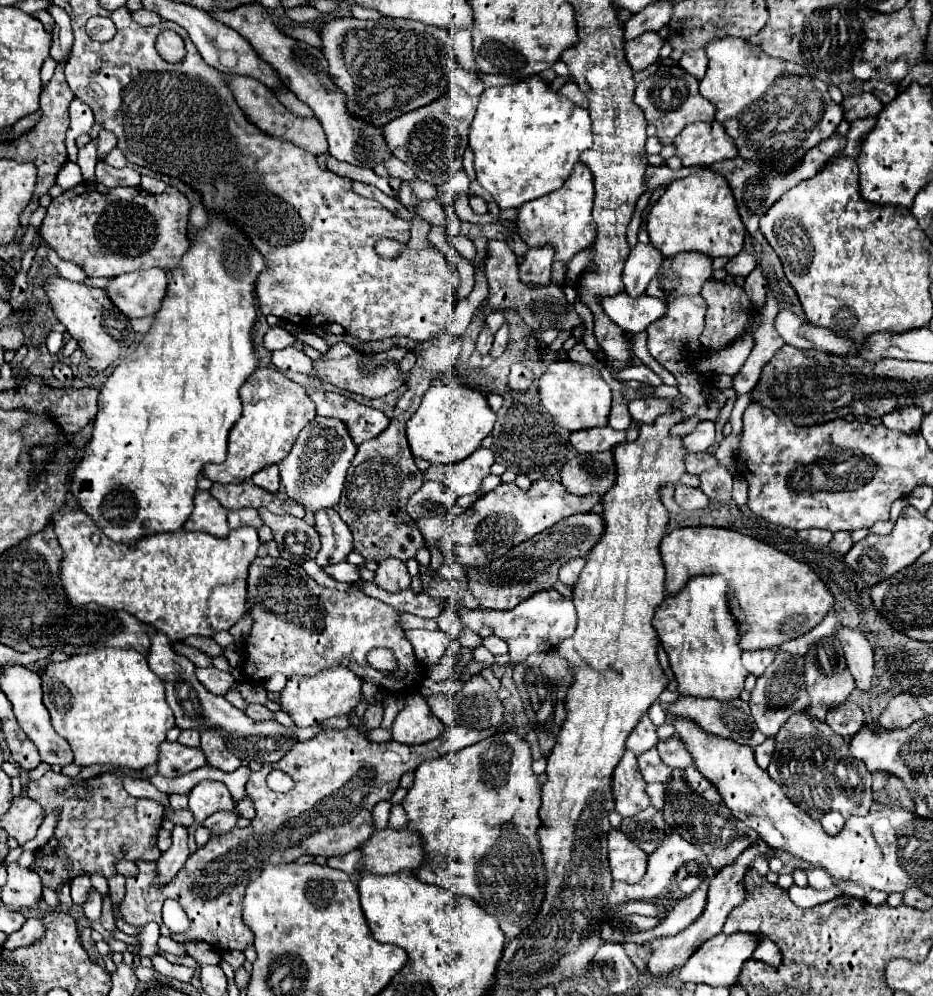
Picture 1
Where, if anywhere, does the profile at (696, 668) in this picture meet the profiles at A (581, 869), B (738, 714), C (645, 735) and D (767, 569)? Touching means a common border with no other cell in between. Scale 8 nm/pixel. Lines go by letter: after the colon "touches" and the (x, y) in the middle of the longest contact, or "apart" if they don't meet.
A: touches (654, 617)
B: touches (710, 698)
C: apart
D: touches (727, 601)

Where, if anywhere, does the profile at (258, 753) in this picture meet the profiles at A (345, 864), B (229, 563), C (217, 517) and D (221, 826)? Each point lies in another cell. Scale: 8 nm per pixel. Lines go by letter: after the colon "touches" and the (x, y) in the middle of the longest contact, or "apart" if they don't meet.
A: apart
B: touches (161, 632)
C: apart
D: apart

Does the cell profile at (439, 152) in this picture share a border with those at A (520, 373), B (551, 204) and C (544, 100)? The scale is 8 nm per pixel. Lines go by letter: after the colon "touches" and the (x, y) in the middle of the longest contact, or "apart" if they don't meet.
A: apart
B: apart
C: touches (471, 122)

